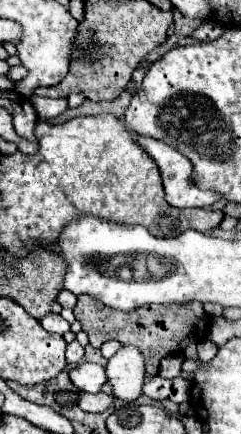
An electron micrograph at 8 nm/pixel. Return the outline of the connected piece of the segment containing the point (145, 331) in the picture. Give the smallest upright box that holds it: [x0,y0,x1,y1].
[73,295,207,377]

